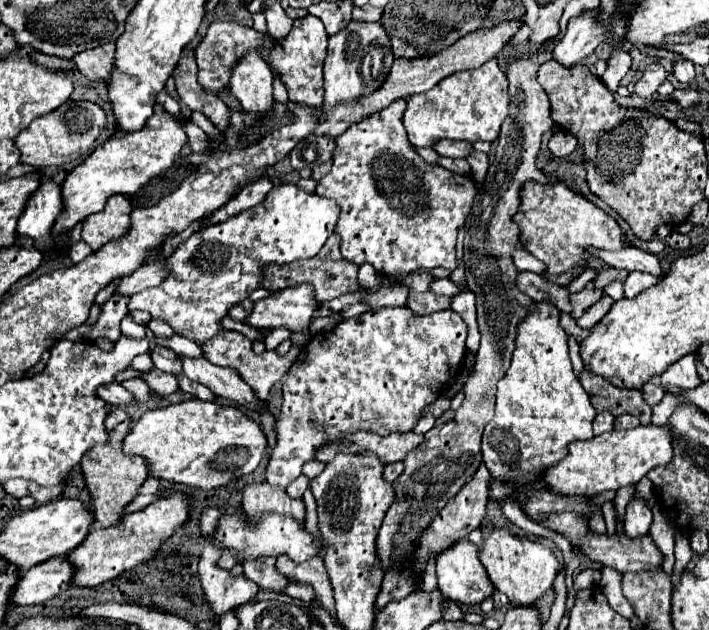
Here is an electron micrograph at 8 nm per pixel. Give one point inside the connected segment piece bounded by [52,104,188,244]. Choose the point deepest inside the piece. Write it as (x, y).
(123, 165)

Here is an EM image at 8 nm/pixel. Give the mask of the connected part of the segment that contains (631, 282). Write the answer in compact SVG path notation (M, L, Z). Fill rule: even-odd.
M630 272L630 276L624 282L624 296L626 298L634 298L642 290L654 286L656 282L658 282L658 278L652 276L652 274L648 274L648 272Z

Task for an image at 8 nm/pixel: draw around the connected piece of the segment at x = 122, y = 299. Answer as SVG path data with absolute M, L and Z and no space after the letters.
M112 294L112 298L102 306L100 310L100 316L94 324L84 324L84 326L78 326L76 330L70 330L64 338L70 341L81 340L96 340L100 336L104 338L110 338L110 340L116 340L120 338L120 320L128 314L128 302L130 302L130 296L122 296L122 294Z

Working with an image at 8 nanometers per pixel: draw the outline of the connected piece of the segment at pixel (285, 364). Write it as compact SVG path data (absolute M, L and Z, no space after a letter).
M222 332L222 334L216 334L208 342L204 342L200 348L204 352L204 358L210 360L212 364L226 366L226 368L236 368L238 374L240 374L240 378L264 400L269 399L270 388L288 372L288 368L292 366L292 362L296 362L298 352L300 352L300 348L294 344L292 350L286 356L282 356L282 358L276 352L272 352L272 350L266 350L262 354L254 354L254 350L250 346L250 340L244 334L240 334L240 332Z

